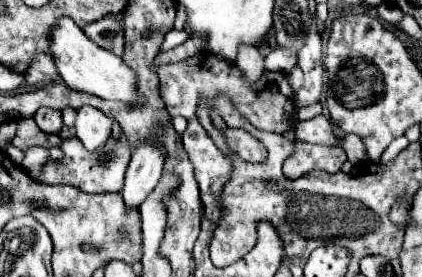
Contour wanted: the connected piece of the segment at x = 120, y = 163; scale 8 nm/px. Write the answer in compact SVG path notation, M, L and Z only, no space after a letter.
M124 135L120 137L110 137L108 145L102 145L96 151L88 151L84 149L84 145L78 141L78 137L66 137L60 143L60 149L64 151L62 159L48 159L48 165L44 165L44 169L40 169L40 173L36 175L36 181L44 181L44 183L68 183L68 185L76 185L80 191L84 193L108 193L108 191L120 191L122 183L124 183L124 173L130 161L130 153L132 147L128 145L128 139Z

